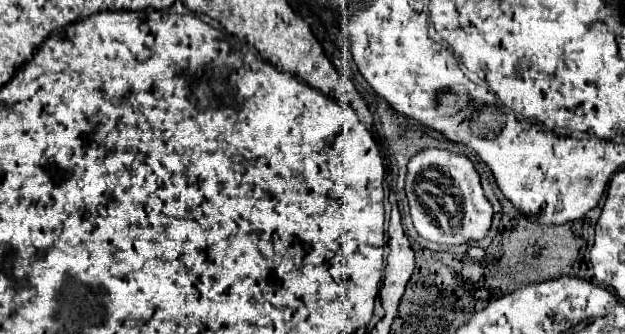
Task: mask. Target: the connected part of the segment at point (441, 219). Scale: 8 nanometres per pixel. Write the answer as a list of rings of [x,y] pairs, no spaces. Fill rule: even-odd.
[[[428,148],[418,152],[408,162],[406,196],[416,232],[430,242],[444,246],[460,246],[478,242],[486,236],[492,224],[492,204],[484,196],[480,176],[474,164],[448,150]]]

